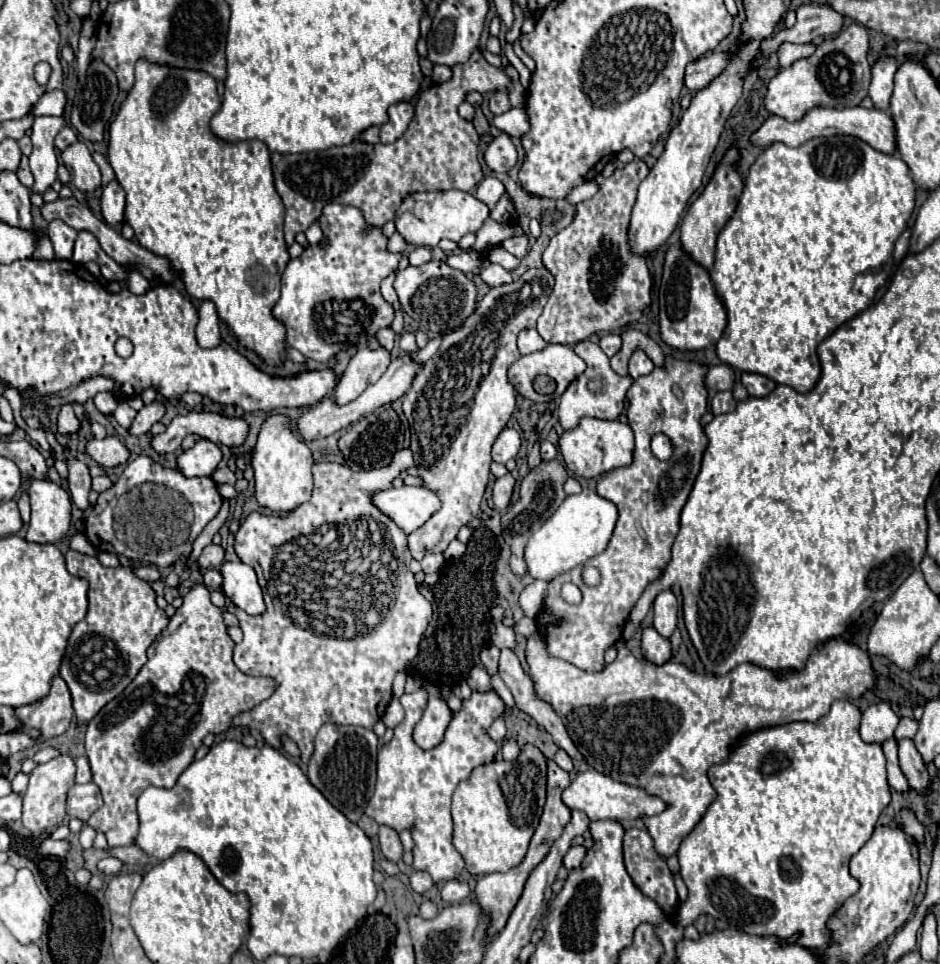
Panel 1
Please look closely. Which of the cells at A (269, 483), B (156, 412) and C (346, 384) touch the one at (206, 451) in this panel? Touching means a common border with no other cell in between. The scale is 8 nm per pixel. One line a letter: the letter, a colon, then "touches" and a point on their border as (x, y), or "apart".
A: apart
B: apart
C: apart

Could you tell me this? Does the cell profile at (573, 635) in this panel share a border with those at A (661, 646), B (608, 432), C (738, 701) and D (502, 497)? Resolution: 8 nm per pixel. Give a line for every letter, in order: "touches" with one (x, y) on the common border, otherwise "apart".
A: apart
B: touches (632, 455)
C: touches (564, 658)
D: apart

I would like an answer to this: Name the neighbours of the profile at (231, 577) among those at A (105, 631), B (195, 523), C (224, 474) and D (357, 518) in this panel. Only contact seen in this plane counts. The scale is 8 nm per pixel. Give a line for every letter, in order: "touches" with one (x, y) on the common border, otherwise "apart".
A: apart
B: apart
C: apart
D: touches (251, 614)

